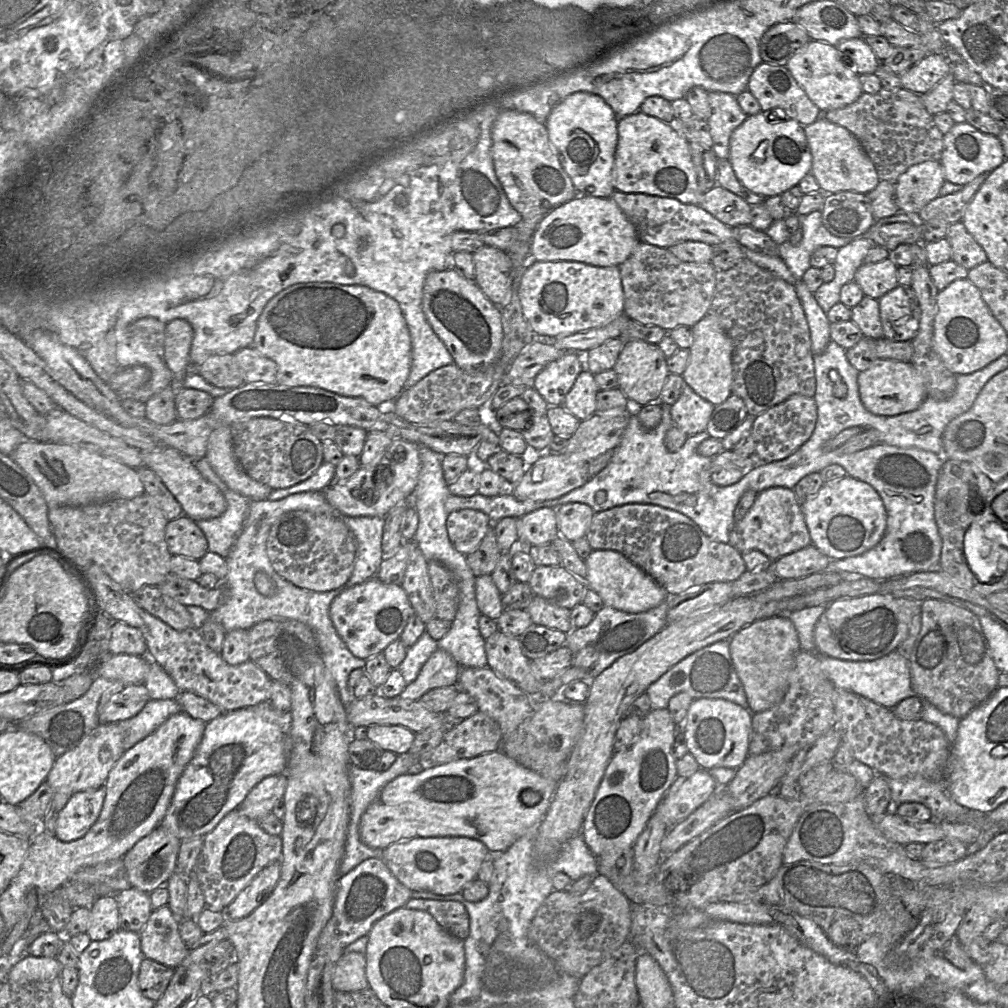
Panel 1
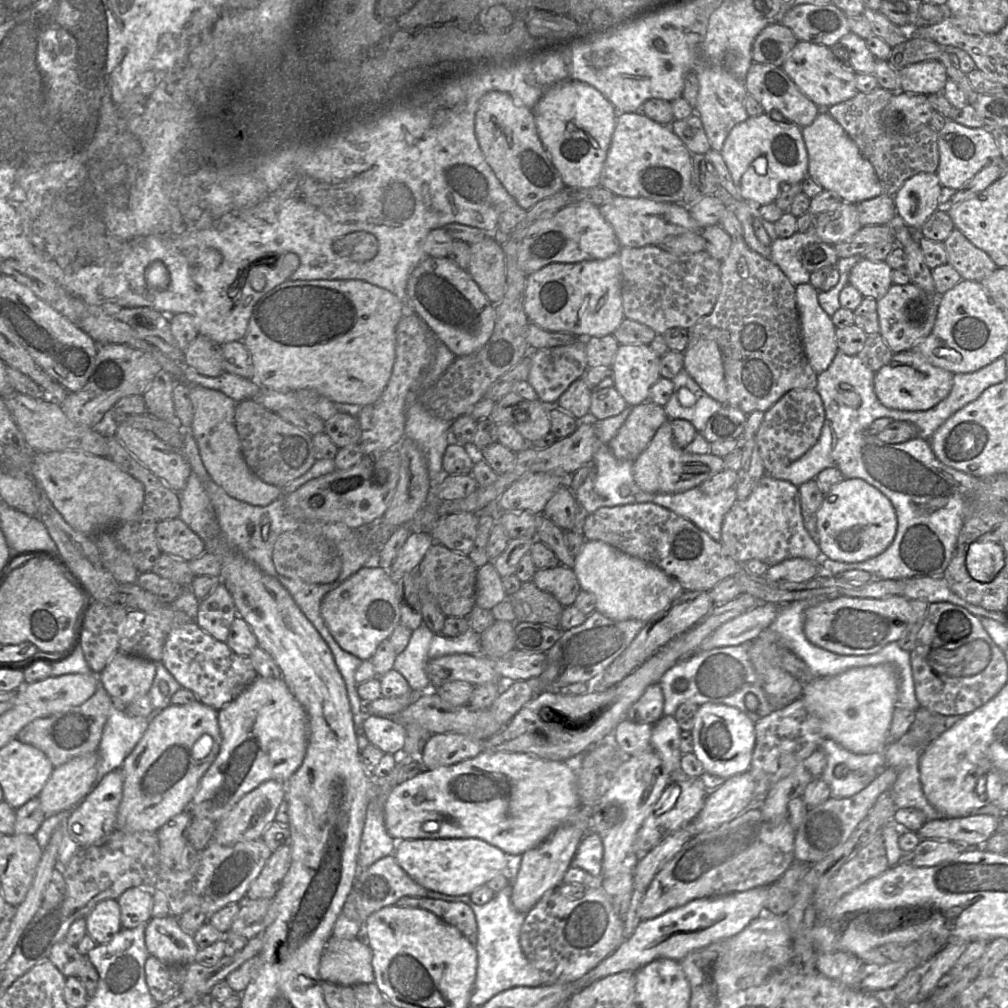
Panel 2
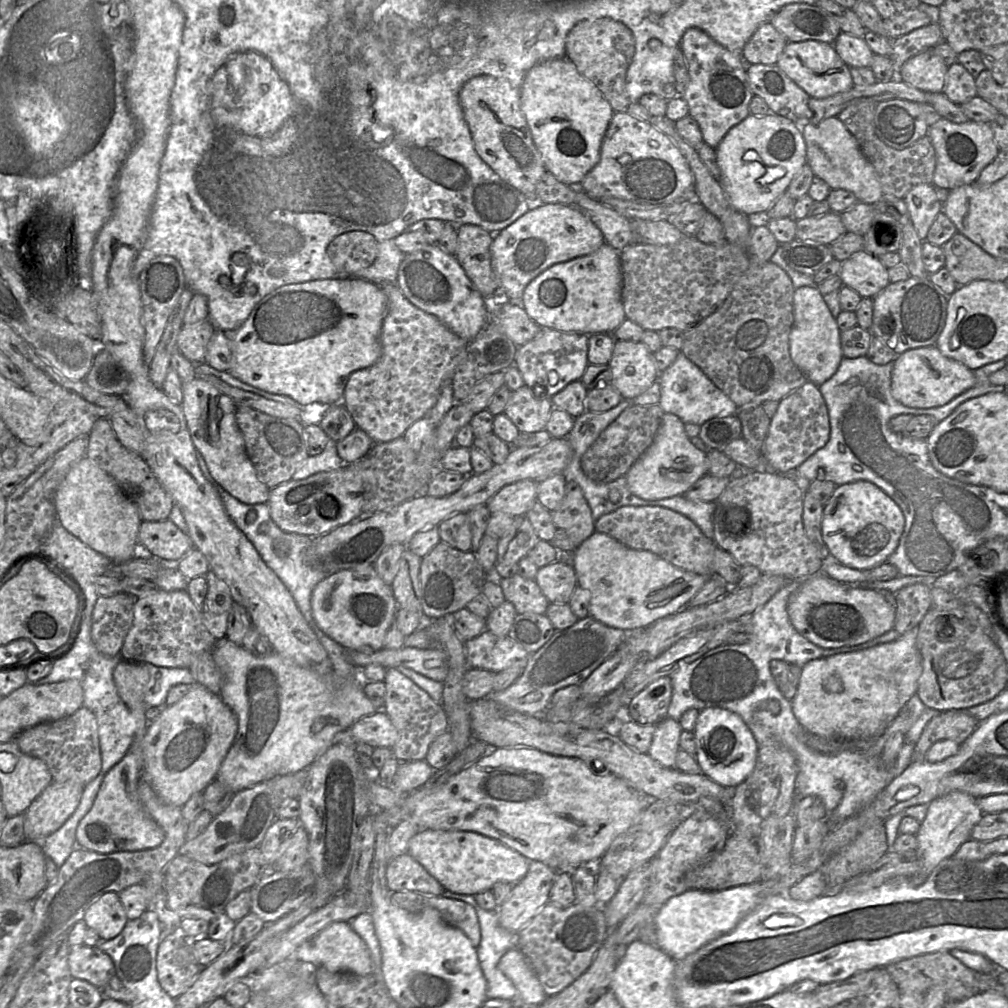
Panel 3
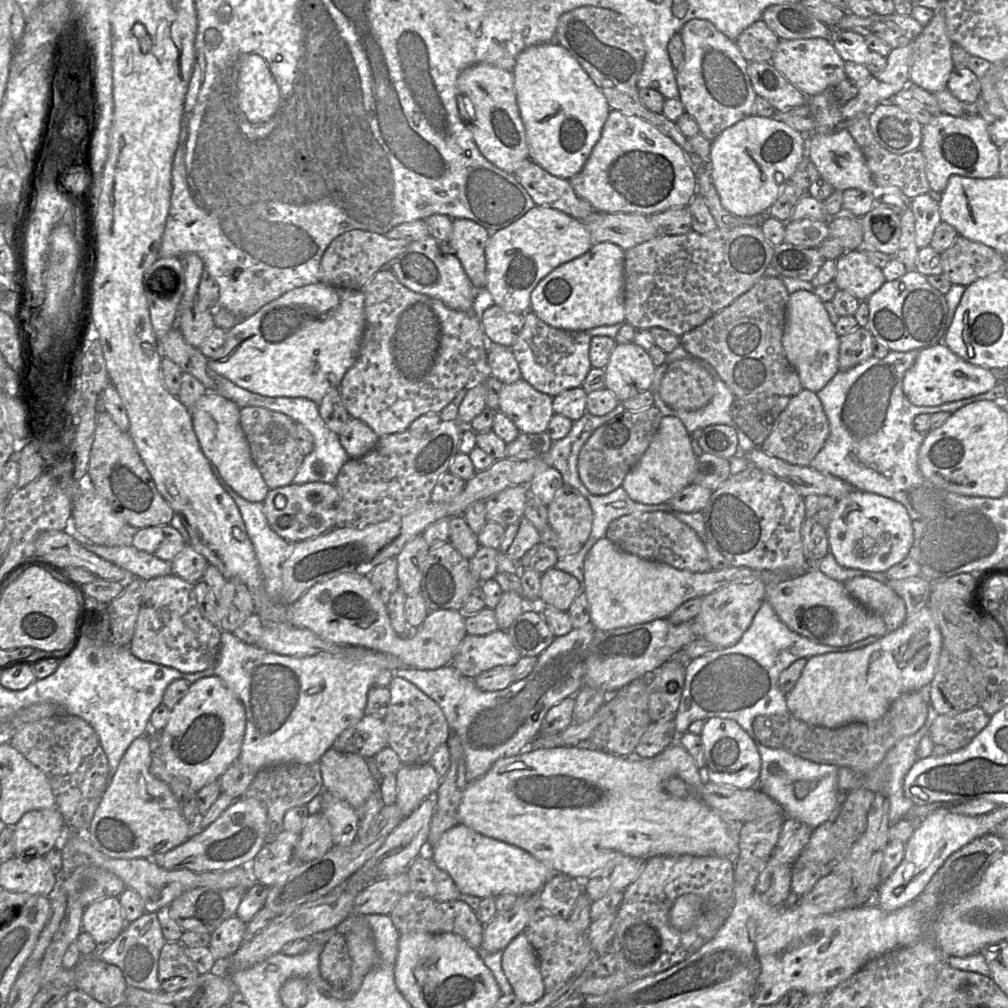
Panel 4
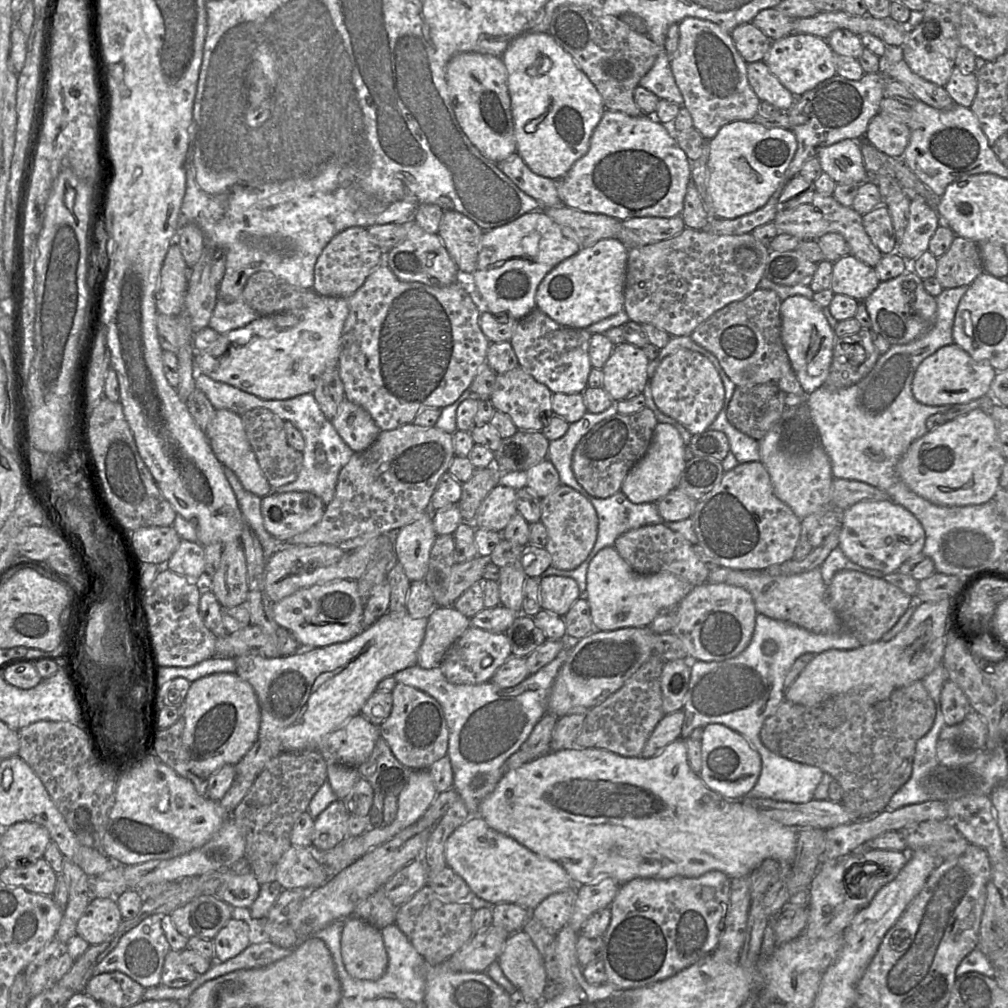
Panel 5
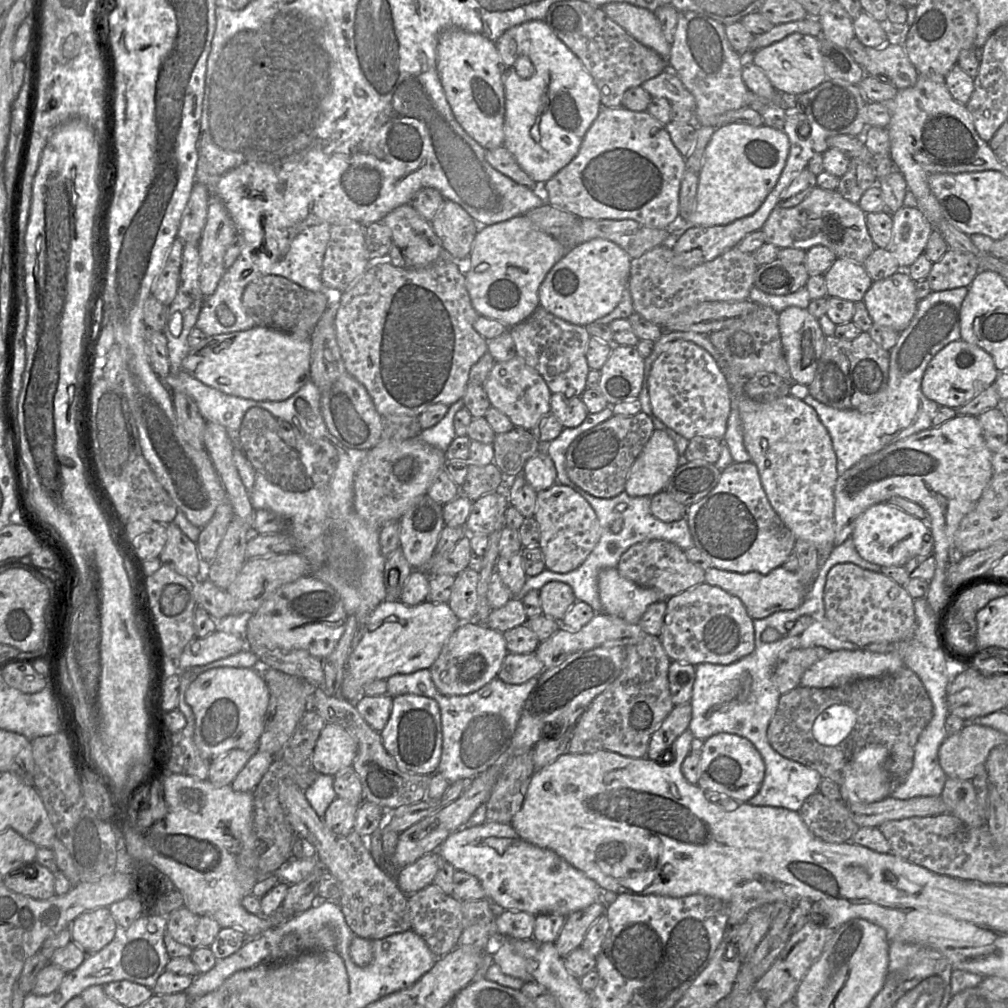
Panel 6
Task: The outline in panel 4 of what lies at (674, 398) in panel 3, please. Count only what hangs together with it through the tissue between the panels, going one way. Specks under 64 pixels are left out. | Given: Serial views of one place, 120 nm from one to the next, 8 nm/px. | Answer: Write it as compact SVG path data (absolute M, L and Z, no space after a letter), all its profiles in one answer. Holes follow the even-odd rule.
M679 345L676 347L672 352L669 352L666 354L666 358L664 362L655 368L654 375L653 375L653 380L651 387L649 389L651 393L653 394L653 399L654 399L654 406L659 409L661 412L662 416L674 416L677 417L678 419L681 420L683 425L685 426L687 432L691 434L694 432L696 429L704 429L707 426L714 425L714 424L724 424L727 426L730 426L735 429L737 437L738 437L738 446L737 446L737 454L745 454L747 452L750 452L753 450L756 446L747 435L736 425L736 423L733 421L732 416L731 416L731 405L736 398L731 390L728 388L728 386L721 380L719 375L717 374L716 370L705 360L695 357L692 354L688 353L682 345ZM679 359L687 359L690 360L704 369L706 369L709 374L712 376L713 381L714 381L714 395L711 399L711 401L704 406L701 409L695 410L695 411L681 411L681 410L675 410L670 408L668 405L665 404L665 402L661 399L660 393L659 393L659 388L661 384L661 380L663 378L663 375L665 374L668 366L670 363L672 363L675 360Z

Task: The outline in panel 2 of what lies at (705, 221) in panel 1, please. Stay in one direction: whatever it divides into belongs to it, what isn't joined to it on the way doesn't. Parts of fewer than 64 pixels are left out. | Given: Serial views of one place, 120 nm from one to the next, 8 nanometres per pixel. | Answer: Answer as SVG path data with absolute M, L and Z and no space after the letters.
M615 196L608 204L600 206L599 210L612 226L621 248L659 245L669 236L702 230L691 217L688 207L678 203L660 202L643 197Z

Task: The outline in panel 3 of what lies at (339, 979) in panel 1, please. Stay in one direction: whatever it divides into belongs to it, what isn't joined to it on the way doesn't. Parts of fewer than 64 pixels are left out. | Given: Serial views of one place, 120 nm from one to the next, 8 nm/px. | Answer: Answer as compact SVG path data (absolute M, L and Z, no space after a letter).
M349 922L332 923L312 938L298 946L293 956L296 960L324 967L331 972L348 972L367 976L372 974L370 953L363 940L351 929Z

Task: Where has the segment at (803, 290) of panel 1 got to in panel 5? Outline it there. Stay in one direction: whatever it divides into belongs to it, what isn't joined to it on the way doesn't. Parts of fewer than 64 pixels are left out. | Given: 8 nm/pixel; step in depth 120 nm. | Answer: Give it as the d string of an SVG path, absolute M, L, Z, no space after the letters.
M801 295L788 297L781 303L781 339L792 369L805 393L810 394L827 379L832 362L836 335L823 309L812 299Z

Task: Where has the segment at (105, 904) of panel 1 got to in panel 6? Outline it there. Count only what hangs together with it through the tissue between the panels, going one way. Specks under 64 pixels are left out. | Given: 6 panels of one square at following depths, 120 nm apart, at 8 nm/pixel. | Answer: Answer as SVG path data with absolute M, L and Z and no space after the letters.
M99 907L79 915L70 929L72 941L87 954L94 954L114 939L119 925L109 907Z

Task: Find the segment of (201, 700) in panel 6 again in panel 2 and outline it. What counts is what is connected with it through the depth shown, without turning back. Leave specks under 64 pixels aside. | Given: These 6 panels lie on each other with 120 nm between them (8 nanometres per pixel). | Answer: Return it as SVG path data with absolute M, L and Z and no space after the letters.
M197 701L183 706L169 705L159 712L120 768L123 775L123 796L117 812L115 831L157 832L171 818L188 811L201 778L217 757L220 745L218 710Z

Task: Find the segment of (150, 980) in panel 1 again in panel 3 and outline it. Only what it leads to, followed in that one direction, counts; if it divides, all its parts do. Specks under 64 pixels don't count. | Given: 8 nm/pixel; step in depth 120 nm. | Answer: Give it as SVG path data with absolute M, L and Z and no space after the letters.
M177 931L167 933L157 952L157 978L163 991L176 999L192 986L201 968L191 953L191 940Z

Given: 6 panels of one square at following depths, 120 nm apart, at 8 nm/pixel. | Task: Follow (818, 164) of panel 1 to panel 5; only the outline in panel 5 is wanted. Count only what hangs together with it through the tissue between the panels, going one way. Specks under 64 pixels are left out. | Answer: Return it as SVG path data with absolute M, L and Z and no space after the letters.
M844 139L822 148L816 157L822 171L836 184L864 183L868 180L860 140Z

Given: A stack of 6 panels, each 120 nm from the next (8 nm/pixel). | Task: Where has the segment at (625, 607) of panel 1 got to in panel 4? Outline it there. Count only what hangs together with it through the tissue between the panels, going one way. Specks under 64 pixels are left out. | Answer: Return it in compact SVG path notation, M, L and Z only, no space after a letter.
M603 537L586 554L583 574L583 590L590 605L590 622L599 631L610 631L668 618L683 602L703 597L732 583L760 580L766 585L776 584L804 573L796 570L755 570L732 566L707 572L679 570L662 562L630 554Z

